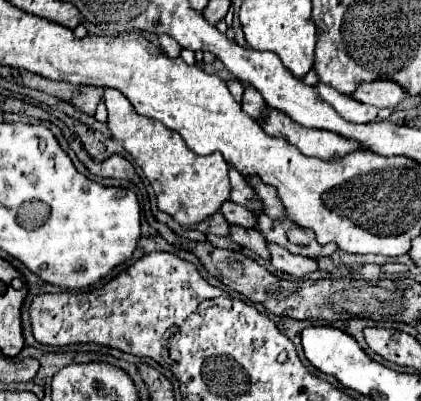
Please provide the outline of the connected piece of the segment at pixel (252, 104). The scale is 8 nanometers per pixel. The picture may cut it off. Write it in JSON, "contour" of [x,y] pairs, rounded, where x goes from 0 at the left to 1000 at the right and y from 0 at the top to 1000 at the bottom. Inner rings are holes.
{"contour":[[[587,214],[587,219],[582,219],[582,234],[577,234],[572,259],[577,259],[577,279],[587,279],[587,284],[591,284],[596,294],[606,294],[606,299],[615,299],[620,279],[625,279],[625,269],[629,269],[625,239],[615,239],[615,229],[610,229],[601,214]]]}

